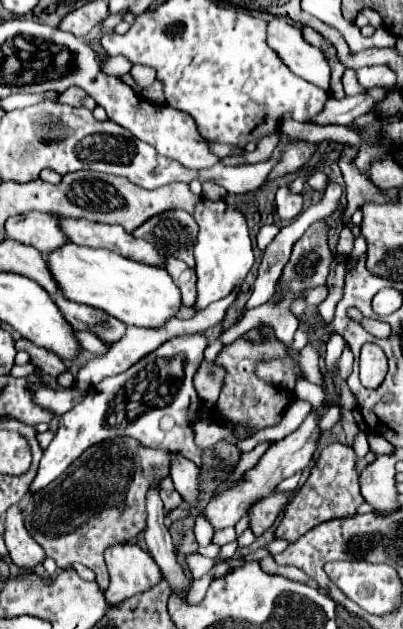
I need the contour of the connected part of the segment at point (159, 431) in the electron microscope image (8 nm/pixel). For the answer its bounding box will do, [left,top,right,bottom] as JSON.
[28,334,208,496]

